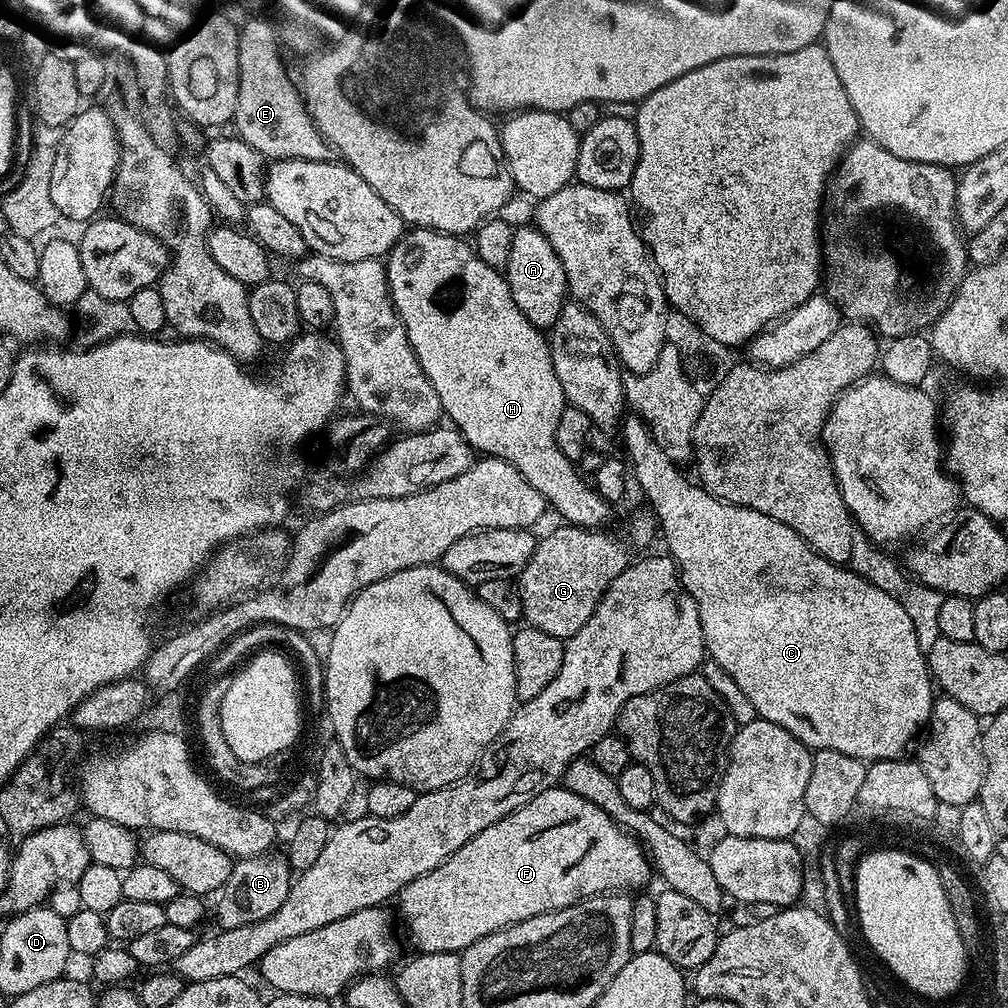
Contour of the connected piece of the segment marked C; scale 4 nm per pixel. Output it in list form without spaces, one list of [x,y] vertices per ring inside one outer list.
[[[625,415],[618,435],[624,439],[625,454],[623,455],[630,465],[630,472],[635,483],[636,480],[640,483],[645,498],[652,503],[651,509],[662,529],[662,540],[664,536],[665,542],[668,543],[667,555],[672,557],[676,568],[680,571],[680,580],[684,583],[684,589],[690,593],[698,606],[698,618],[702,622],[707,655],[718,666],[722,666],[722,670],[726,670],[730,678],[734,678],[735,684],[746,693],[746,698],[750,698],[757,717],[790,730],[794,738],[798,738],[812,750],[821,748],[838,750],[842,754],[850,754],[865,762],[901,759],[907,753],[904,751],[907,750],[908,743],[912,739],[913,741],[917,739],[916,731],[919,728],[921,731],[927,725],[934,699],[932,673],[928,670],[925,649],[918,646],[918,634],[914,634],[914,622],[910,622],[910,614],[906,614],[906,610],[902,610],[900,603],[890,598],[886,590],[878,590],[878,586],[874,586],[869,580],[853,572],[851,568],[830,562],[826,557],[817,554],[797,532],[790,530],[790,526],[782,526],[782,522],[774,518],[766,518],[766,514],[758,514],[758,510],[750,510],[737,504],[726,504],[717,496],[709,494],[702,486],[697,486],[695,483],[692,485],[676,469],[679,467],[674,463],[664,445],[659,444],[653,438],[652,431],[641,416]]]

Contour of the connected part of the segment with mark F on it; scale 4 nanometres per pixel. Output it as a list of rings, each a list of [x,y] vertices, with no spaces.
[[[557,786],[538,794],[526,806],[506,814],[482,834],[474,834],[450,858],[430,874],[414,878],[401,890],[400,916],[408,927],[408,936],[420,952],[458,952],[469,948],[478,938],[494,934],[511,924],[538,914],[557,912],[590,896],[602,896],[617,890],[640,888],[648,880],[650,859],[639,840],[611,820],[594,802],[578,798],[568,788]]]

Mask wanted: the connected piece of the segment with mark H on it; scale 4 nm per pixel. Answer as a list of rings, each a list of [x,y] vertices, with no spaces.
[[[412,228],[405,231],[404,237],[388,253],[386,267],[389,294],[393,306],[396,307],[396,313],[400,315],[400,321],[406,326],[410,346],[418,358],[426,378],[430,378],[430,384],[434,386],[434,392],[438,394],[443,415],[447,419],[448,416],[452,419],[449,421],[464,435],[466,442],[473,450],[484,456],[493,456],[499,460],[510,462],[510,466],[514,466],[514,470],[518,470],[518,474],[522,474],[522,478],[526,478],[526,482],[530,482],[530,486],[534,486],[534,490],[538,490],[538,494],[542,494],[545,505],[551,511],[553,508],[564,519],[561,521],[565,525],[574,528],[603,529],[607,525],[604,523],[611,518],[612,512],[614,512],[613,505],[603,500],[589,481],[587,484],[583,480],[585,477],[582,475],[581,469],[577,467],[573,460],[566,458],[555,440],[555,434],[558,433],[558,422],[562,418],[566,401],[562,390],[562,382],[558,382],[558,374],[554,374],[554,362],[552,361],[552,349],[549,341],[546,339],[545,333],[541,329],[534,327],[526,318],[526,314],[522,314],[522,310],[518,310],[518,302],[514,302],[514,294],[510,294],[510,286],[505,273],[486,266],[486,262],[482,262],[482,258],[478,258],[475,247],[469,241],[467,244],[466,241],[467,239],[450,236],[446,232],[436,232],[432,228]]]

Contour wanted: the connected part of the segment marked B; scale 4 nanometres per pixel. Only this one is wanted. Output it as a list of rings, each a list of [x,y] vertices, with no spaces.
[[[269,850],[263,856],[246,856],[237,859],[232,865],[230,878],[226,878],[222,894],[215,897],[216,920],[221,929],[250,926],[270,918],[282,902],[286,902],[288,891],[292,888],[294,873],[288,864],[287,855]]]

